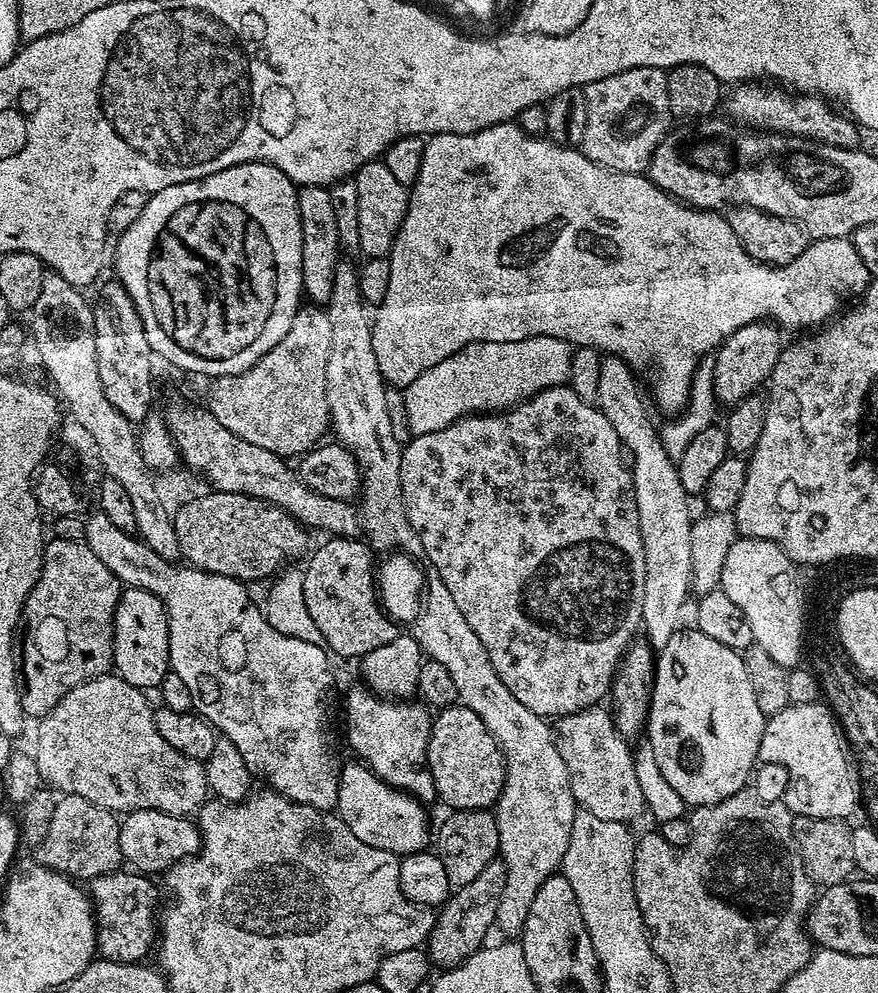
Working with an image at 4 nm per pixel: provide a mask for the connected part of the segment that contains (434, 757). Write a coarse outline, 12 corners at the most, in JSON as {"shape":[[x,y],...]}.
{"shape":[[463,706],[435,713],[427,771],[452,810],[491,809],[504,755]]}

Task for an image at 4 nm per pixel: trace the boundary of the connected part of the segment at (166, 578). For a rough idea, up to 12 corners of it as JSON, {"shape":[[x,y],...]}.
{"shape":[[102,511],[83,543],[168,610],[169,669],[253,777],[335,809],[325,645]]}

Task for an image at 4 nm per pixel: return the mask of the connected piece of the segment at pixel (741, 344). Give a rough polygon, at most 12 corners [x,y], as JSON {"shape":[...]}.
{"shape":[[747,324],[714,353],[714,394],[731,406],[772,377],[782,341]]}

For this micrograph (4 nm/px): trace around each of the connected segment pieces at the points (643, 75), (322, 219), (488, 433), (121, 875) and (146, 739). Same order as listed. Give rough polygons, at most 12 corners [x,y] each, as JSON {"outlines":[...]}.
{"outlines":[[[665,69],[585,84],[584,156],[643,173],[674,124]],[[328,188],[297,191],[303,295],[327,305],[342,260]],[[569,386],[403,445],[428,564],[534,714],[643,618],[632,473]],[[135,870],[91,880],[96,950],[139,964],[158,940],[161,889]],[[115,674],[37,723],[41,781],[117,814],[195,813],[204,765]]]}

